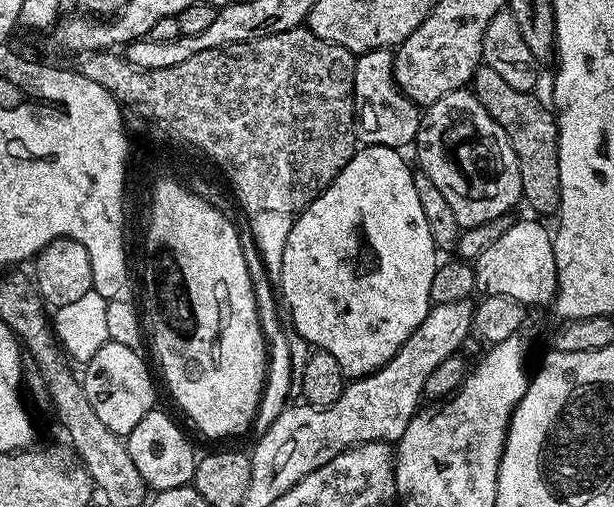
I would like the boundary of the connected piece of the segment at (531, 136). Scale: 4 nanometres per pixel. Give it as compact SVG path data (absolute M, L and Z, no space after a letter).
M482 65L476 71L472 92L482 102L491 117L501 125L519 161L522 177L522 199L529 203L535 214L548 215L559 212L561 197L561 174L558 168L557 125L555 114L534 96L533 92L514 89L494 69Z

